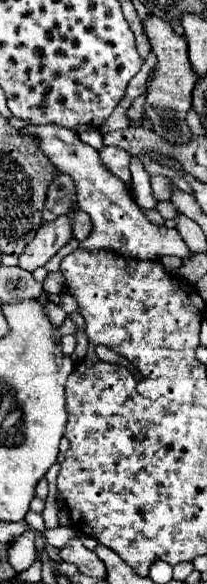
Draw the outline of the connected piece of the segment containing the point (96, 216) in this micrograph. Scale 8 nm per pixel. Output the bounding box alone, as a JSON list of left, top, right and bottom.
[21,125,191,261]

